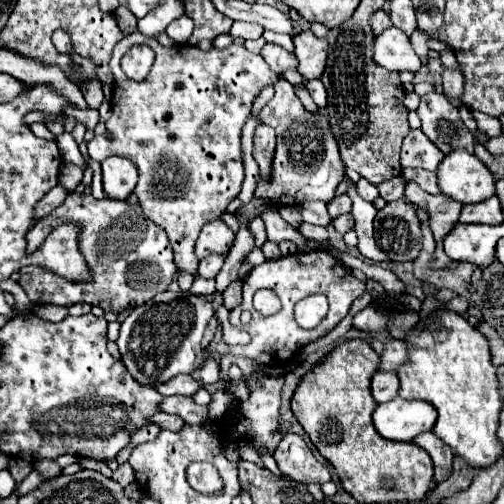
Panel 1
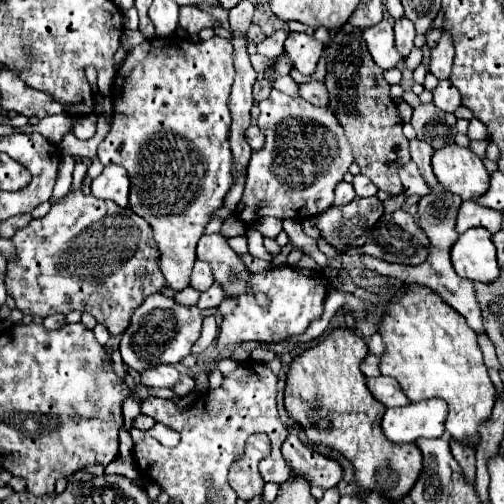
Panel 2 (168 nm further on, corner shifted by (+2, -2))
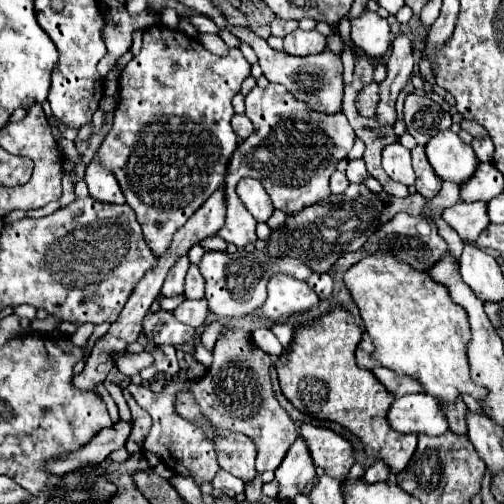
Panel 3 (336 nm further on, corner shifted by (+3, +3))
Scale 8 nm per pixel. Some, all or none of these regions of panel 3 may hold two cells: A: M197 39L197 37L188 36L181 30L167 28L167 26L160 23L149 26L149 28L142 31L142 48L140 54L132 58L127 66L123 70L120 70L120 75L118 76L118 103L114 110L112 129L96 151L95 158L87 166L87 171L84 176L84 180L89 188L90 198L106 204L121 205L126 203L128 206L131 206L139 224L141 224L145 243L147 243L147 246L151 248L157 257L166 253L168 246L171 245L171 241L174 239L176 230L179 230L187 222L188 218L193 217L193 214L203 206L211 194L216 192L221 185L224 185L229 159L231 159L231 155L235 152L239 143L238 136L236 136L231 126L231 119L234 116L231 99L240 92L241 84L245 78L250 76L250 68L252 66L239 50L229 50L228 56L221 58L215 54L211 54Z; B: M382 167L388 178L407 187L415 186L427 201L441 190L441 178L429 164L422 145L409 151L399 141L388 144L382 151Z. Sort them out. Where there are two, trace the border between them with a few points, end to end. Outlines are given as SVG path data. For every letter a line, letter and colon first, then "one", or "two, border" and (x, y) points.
A: two, border (96, 157), (96, 160), (114, 176), (122, 191), (125, 202)
B: two, border (410, 151), (411, 167), (415, 174), (414, 185)

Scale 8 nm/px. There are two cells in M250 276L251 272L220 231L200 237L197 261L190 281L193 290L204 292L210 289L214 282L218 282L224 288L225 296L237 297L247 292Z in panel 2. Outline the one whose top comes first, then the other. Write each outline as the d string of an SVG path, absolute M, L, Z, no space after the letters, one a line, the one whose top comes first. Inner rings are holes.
M220 231L200 237L197 260L212 266L213 279L224 288L225 296L237 297L247 292L247 281L251 272Z
M202 260L195 261L190 286L197 292L204 292L214 284L212 266Z

